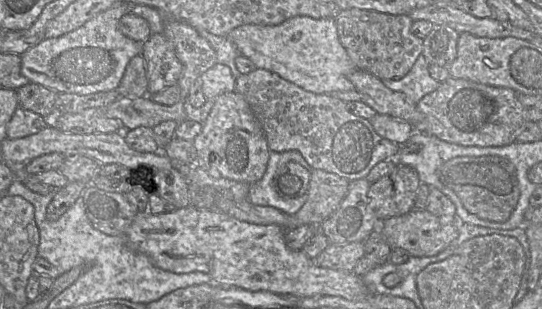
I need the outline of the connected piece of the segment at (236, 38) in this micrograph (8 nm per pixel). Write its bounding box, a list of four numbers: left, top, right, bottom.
[227,16,361,94]

